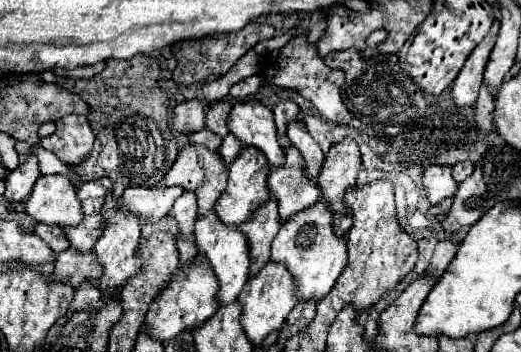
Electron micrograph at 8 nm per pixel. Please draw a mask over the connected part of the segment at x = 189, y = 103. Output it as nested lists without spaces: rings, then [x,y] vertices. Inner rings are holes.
[[[185,100],[173,110],[173,128],[189,134],[205,126],[205,106],[199,100]]]

